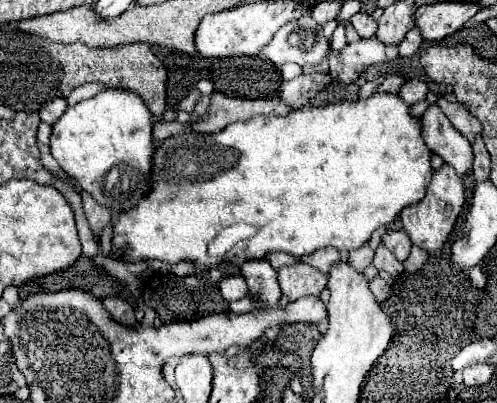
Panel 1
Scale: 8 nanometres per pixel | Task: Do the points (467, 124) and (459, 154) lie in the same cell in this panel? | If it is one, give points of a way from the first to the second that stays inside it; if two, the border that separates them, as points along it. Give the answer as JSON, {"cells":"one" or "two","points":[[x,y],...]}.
{"cells":"two","points":[[437,104],[446,115],[446,118],[450,120],[452,126],[462,136],[465,136],[468,142],[472,143]]}

